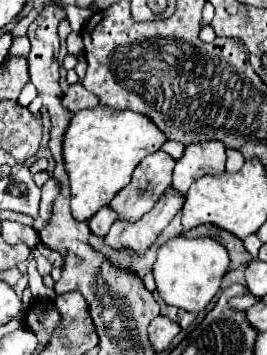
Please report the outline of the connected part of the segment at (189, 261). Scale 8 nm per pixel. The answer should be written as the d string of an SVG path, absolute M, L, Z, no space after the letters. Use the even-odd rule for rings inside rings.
M176 236L166 240L156 254L156 262L152 264L152 276L156 282L156 290L160 298L168 306L176 306L190 312L204 310L210 300L220 290L220 282L228 270L228 252L226 248L212 238L184 238Z

